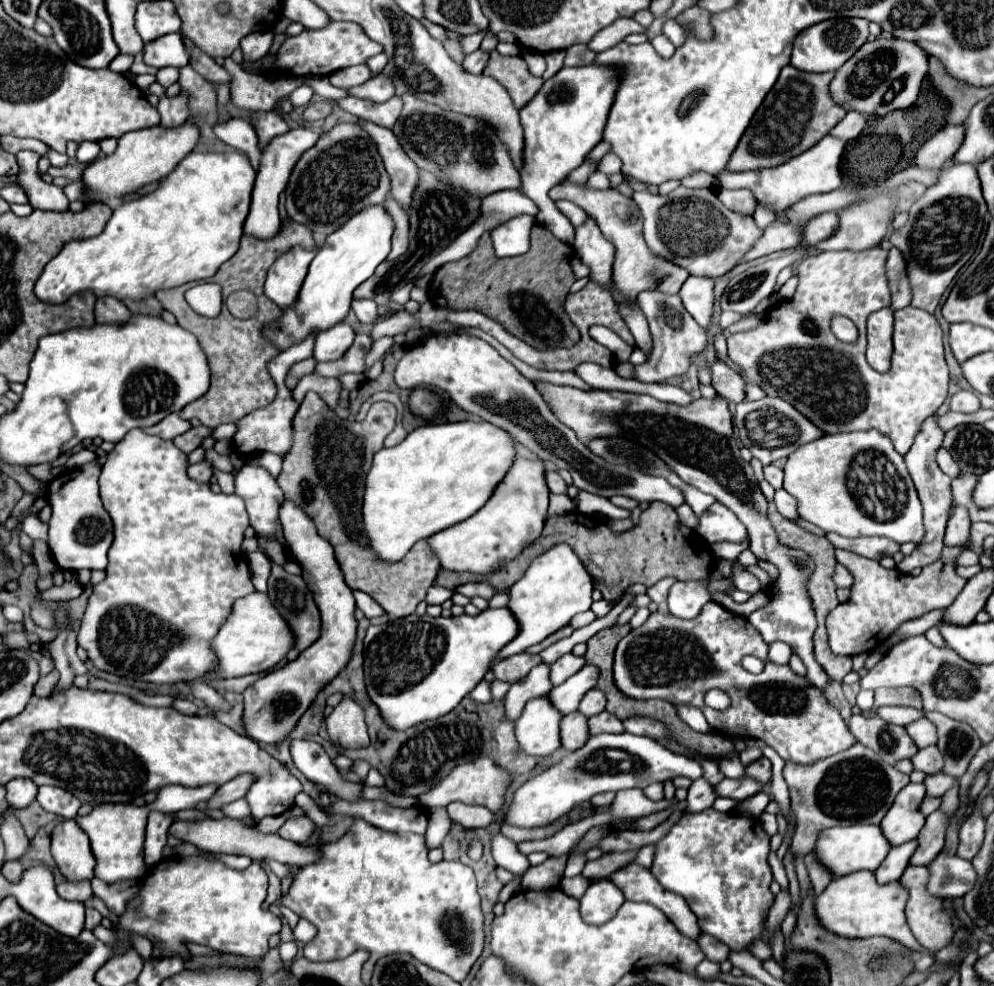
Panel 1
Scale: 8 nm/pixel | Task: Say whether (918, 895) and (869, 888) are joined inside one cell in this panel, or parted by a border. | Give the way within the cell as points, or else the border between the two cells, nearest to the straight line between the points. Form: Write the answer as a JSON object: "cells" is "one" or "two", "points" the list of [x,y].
{"cells":"two","points":[[899,880],[909,892],[909,898],[905,907],[907,923],[911,928],[911,933],[913,933],[923,949]]}

